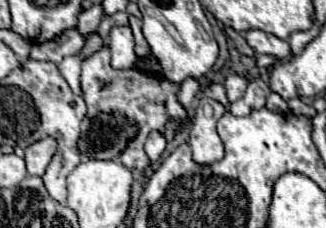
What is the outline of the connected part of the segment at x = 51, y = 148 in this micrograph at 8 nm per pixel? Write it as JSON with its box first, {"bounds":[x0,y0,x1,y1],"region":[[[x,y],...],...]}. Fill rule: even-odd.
{"bounds":[26,136,58,176],"region":[[[46,136],[32,146],[26,148],[26,168],[32,176],[42,176],[52,160],[52,156],[58,152],[58,142],[52,136]]]}

